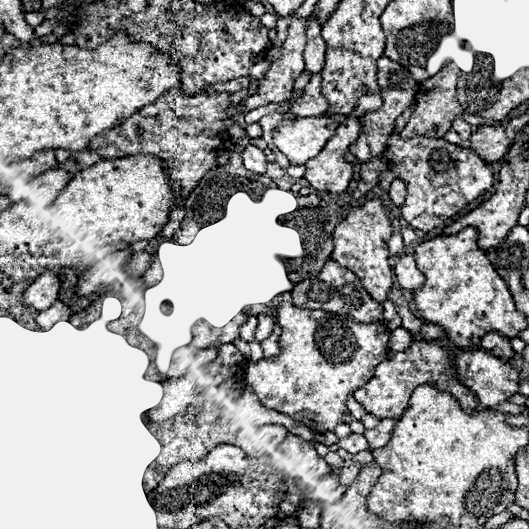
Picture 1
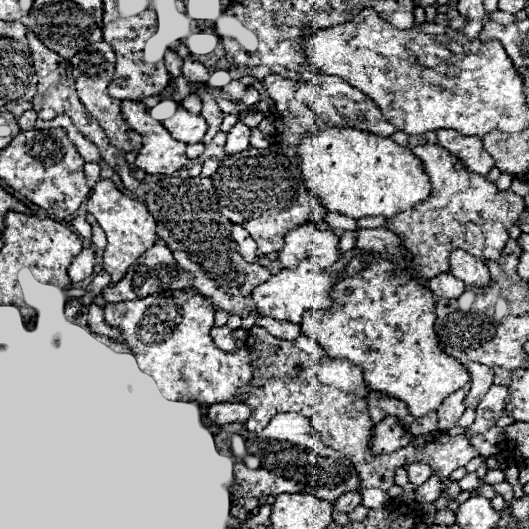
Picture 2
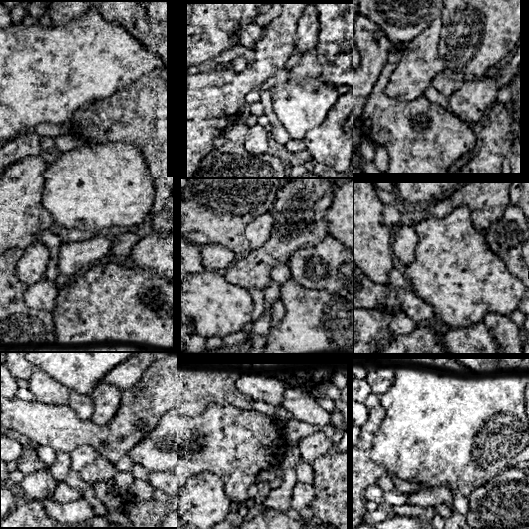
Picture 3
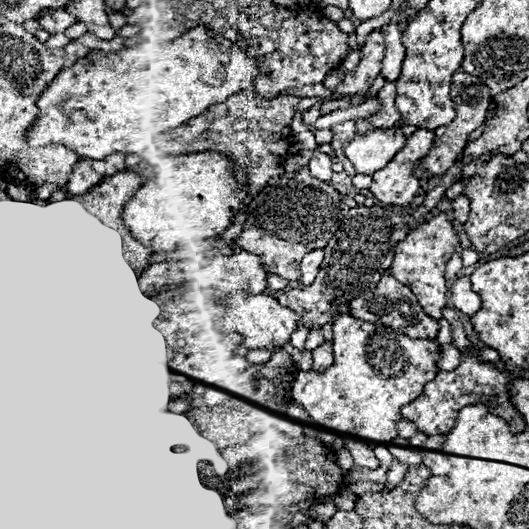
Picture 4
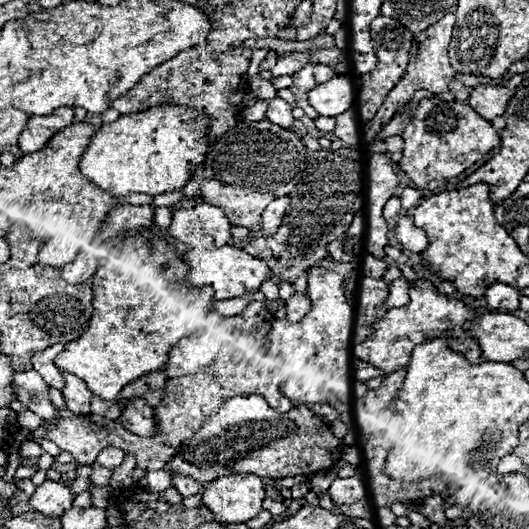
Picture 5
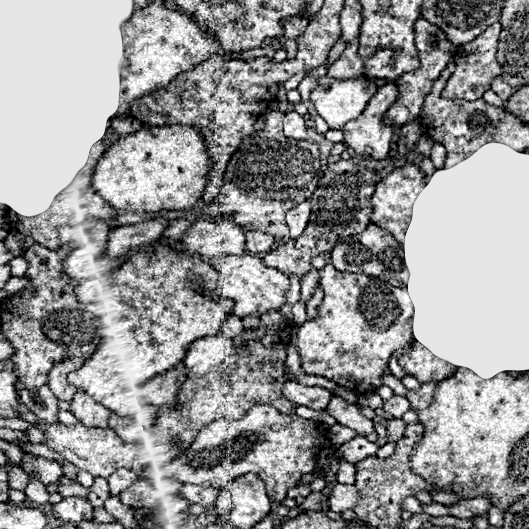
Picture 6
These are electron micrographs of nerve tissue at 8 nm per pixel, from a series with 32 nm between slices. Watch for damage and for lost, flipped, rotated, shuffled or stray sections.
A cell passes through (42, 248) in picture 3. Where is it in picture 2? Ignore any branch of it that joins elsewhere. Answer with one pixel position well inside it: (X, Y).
(471, 272)

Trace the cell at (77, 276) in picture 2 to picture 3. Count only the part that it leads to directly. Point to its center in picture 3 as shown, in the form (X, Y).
(405, 238)

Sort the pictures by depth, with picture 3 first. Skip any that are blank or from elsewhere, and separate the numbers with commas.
3, 6, 1, 4, 5, 2

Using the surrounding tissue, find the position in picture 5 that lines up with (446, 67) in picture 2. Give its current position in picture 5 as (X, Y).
(62, 45)

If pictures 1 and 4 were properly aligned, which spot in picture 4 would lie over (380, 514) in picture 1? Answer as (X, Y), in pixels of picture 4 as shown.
(423, 516)

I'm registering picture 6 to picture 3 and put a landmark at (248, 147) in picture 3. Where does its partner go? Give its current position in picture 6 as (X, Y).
(286, 134)

